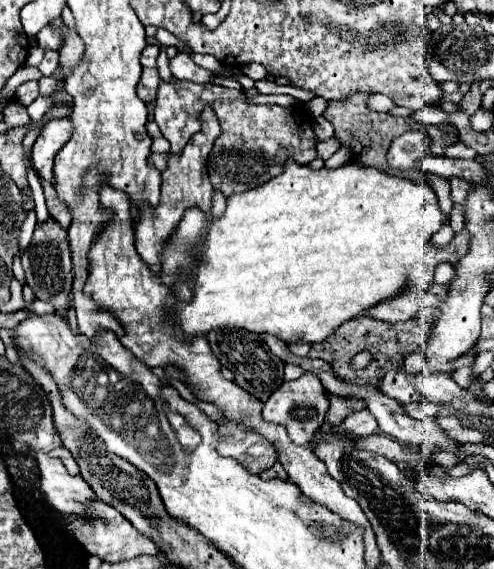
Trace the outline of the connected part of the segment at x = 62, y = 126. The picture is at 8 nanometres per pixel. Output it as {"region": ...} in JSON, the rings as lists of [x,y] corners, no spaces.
{"region":[[[71,115],[64,119],[56,119],[48,121],[46,127],[42,129],[40,137],[36,139],[34,147],[32,147],[32,163],[36,165],[34,169],[40,173],[42,179],[46,181],[54,181],[52,175],[52,165],[54,165],[54,157],[60,151],[60,147],[70,139],[72,135],[72,123],[70,123]]]}

